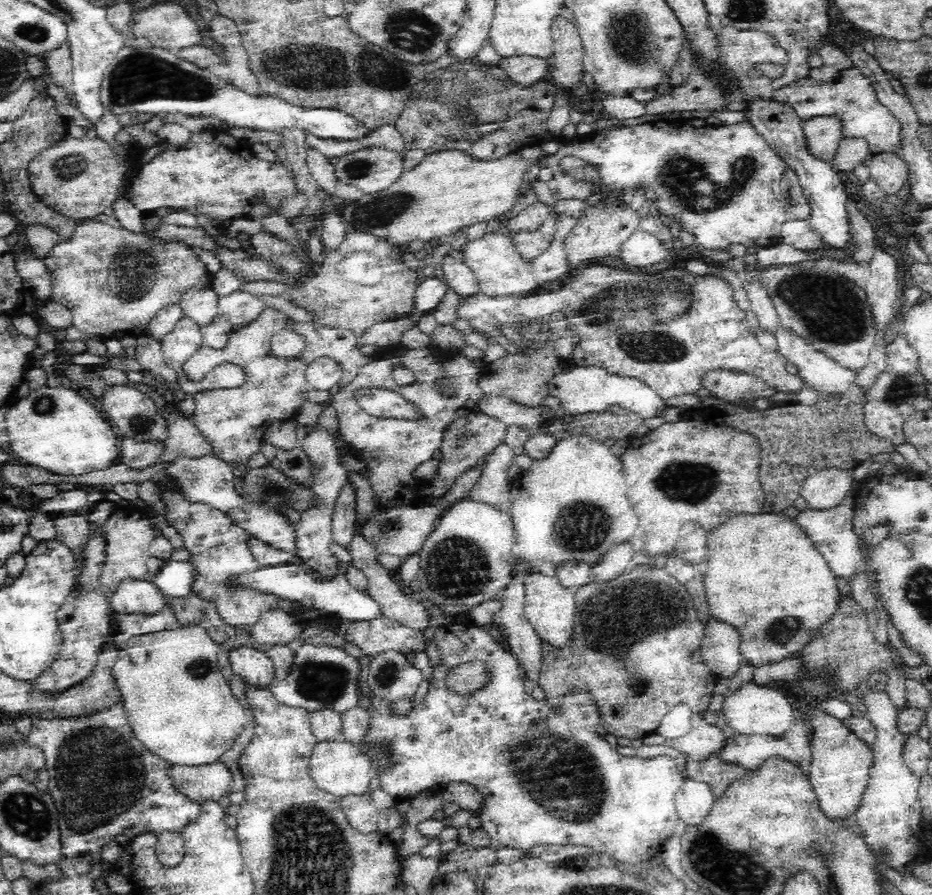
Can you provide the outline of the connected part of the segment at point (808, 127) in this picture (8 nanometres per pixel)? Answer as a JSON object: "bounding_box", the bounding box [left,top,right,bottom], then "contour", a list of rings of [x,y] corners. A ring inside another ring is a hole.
{"bounding_box":[802,119,840,162],"contour":[[[815,119],[802,125],[804,141],[810,157],[830,162],[840,145],[838,121],[836,119]]]}

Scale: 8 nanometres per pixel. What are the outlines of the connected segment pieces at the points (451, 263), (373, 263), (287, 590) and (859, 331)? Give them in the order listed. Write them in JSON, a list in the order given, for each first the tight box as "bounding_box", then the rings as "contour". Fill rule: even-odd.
[{"bounding_box":[440,254,480,297],"contour":[[[446,254],[440,262],[440,272],[454,292],[465,297],[480,293],[478,277],[464,259],[460,260],[460,258],[453,258]]]},{"bounding_box":[238,230,421,336],"contour":[[[349,230],[336,252],[328,252],[318,271],[299,283],[284,280],[260,279],[244,281],[238,290],[254,296],[276,296],[290,304],[308,310],[318,324],[328,328],[341,328],[360,336],[374,323],[408,316],[415,303],[415,292],[421,276],[415,268],[407,266],[395,248],[379,242],[368,234]]]},{"bounding_box":[222,564,385,623],"contour":[[[282,564],[275,567],[260,567],[252,572],[244,572],[244,574],[234,574],[222,580],[224,589],[228,591],[252,591],[254,593],[262,593],[264,595],[273,595],[276,598],[288,600],[302,600],[304,604],[312,604],[316,608],[321,608],[332,616],[337,616],[340,620],[352,623],[360,623],[374,621],[385,617],[384,612],[380,608],[380,604],[372,599],[366,591],[353,588],[344,574],[348,570],[348,564],[342,564],[342,572],[340,577],[332,583],[316,583],[310,579],[306,572],[298,569],[294,564]]]},{"bounding_box":[760,263,876,371],"contour":[[[798,263],[766,267],[760,273],[784,327],[792,327],[805,336],[812,347],[844,368],[859,371],[868,364],[876,320],[865,288],[834,270],[820,270]]]}]

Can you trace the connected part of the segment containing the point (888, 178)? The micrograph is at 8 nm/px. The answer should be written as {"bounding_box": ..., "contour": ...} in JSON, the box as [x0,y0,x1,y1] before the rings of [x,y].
{"bounding_box":[867,155,909,195],"contour":[[[895,155],[874,156],[867,167],[871,179],[889,195],[896,194],[909,179],[907,164]]]}

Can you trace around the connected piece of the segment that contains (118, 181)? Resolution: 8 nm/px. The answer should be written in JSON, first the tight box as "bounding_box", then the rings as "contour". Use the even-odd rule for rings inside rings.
{"bounding_box":[28,133,146,221],"contour":[[[90,133],[80,136],[80,138],[68,135],[65,140],[59,141],[51,148],[44,150],[30,162],[28,172],[30,181],[32,181],[32,188],[36,195],[42,199],[42,202],[58,210],[60,214],[83,221],[91,220],[91,218],[103,214],[106,208],[113,208],[120,198],[126,197],[128,187],[134,182],[136,174],[138,175],[144,166],[143,153],[146,149],[141,145],[136,146],[132,142],[126,144],[118,138],[109,142],[105,138]]]}

